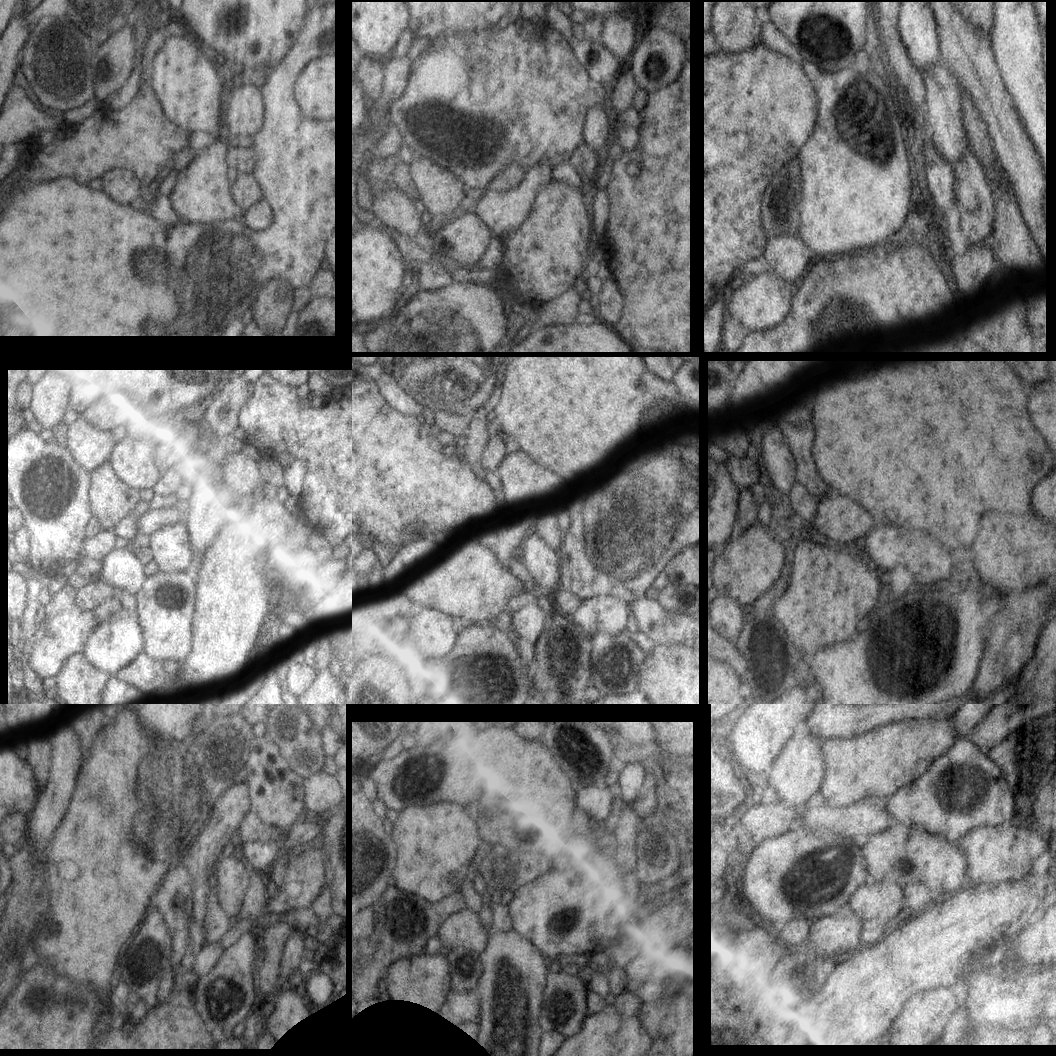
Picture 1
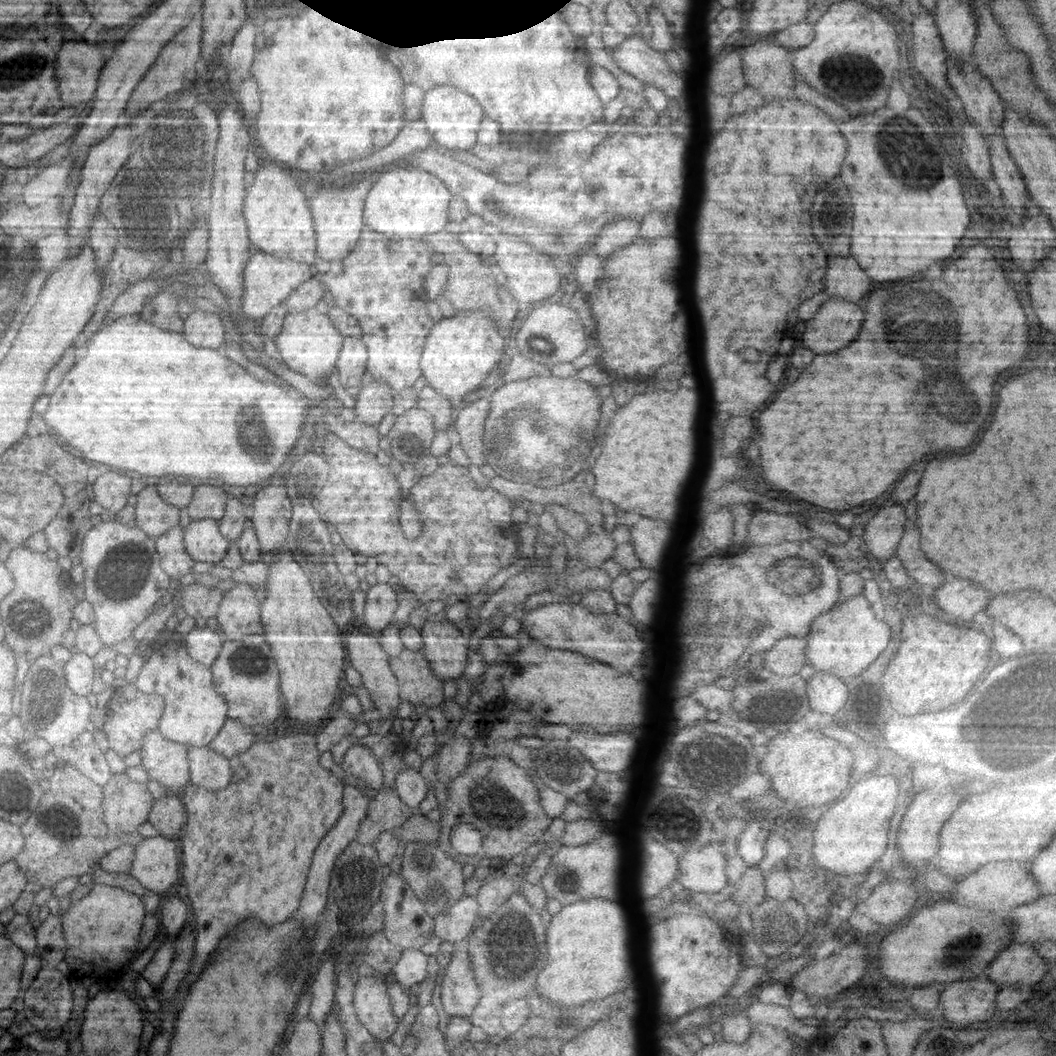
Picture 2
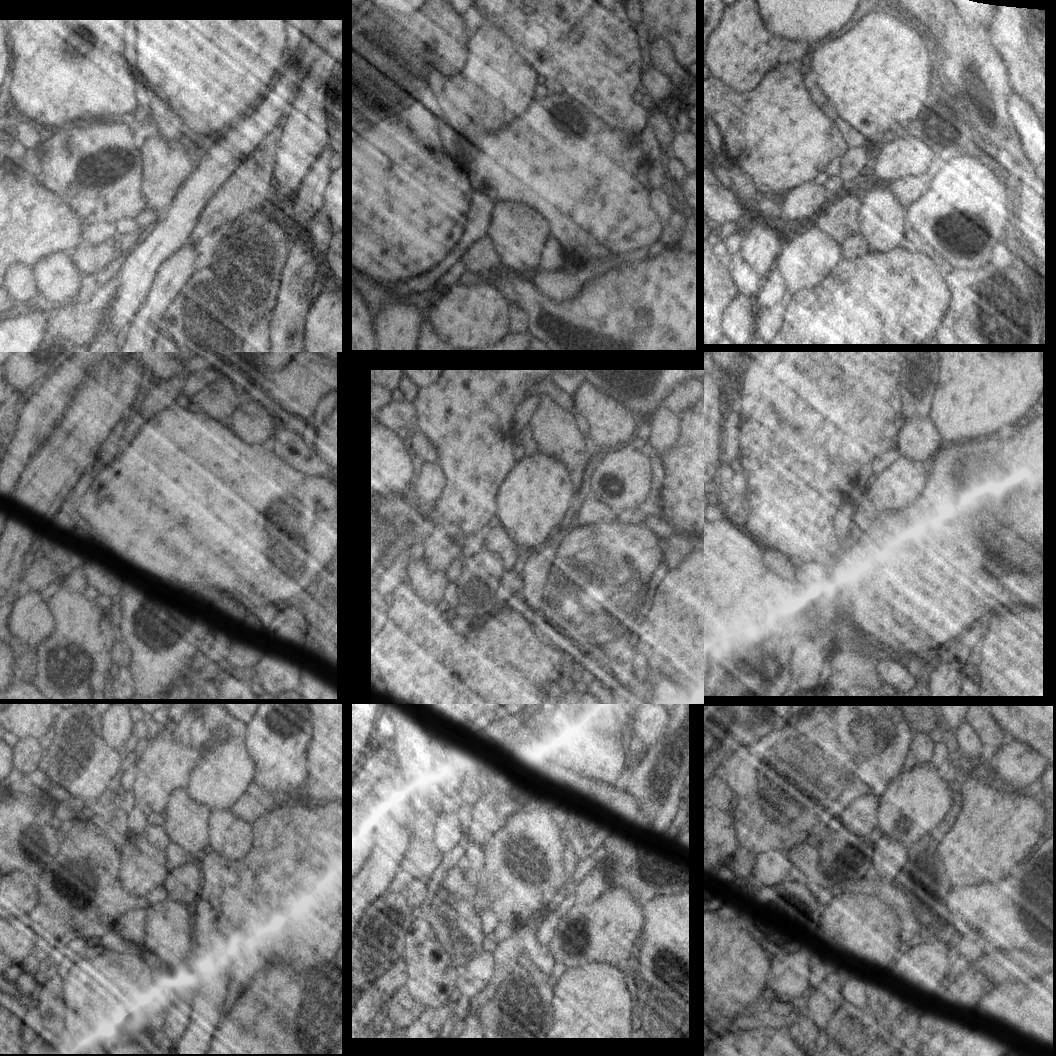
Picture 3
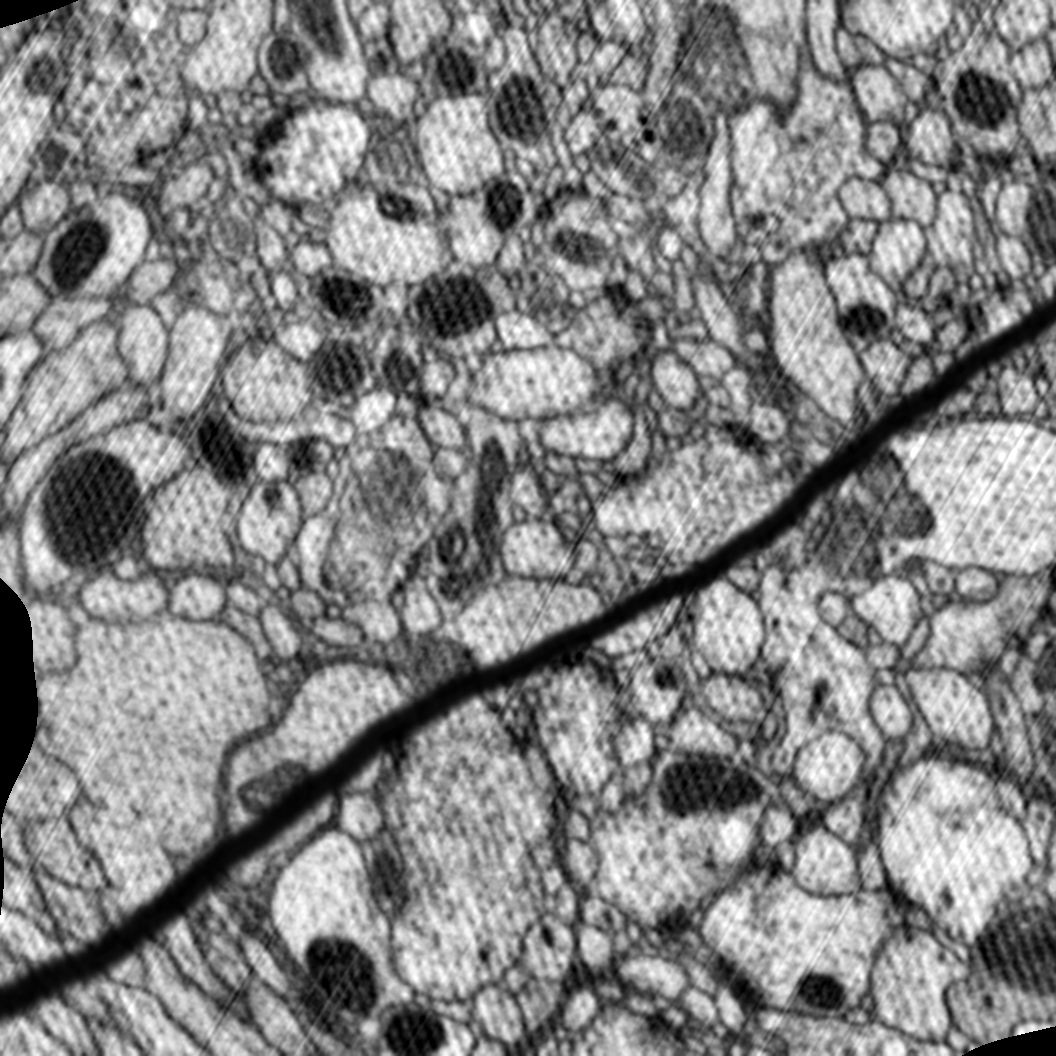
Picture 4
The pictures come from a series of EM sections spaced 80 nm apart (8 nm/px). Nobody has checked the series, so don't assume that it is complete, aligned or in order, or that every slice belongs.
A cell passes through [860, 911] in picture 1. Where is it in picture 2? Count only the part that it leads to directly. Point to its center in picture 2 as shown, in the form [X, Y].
[1019, 965]

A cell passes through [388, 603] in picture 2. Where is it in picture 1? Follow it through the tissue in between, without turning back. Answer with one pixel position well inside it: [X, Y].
[267, 519]

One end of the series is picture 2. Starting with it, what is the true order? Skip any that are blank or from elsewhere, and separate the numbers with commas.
2, 3, 4, 1

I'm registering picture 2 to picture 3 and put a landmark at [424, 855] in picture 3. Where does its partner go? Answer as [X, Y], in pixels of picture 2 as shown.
[389, 811]

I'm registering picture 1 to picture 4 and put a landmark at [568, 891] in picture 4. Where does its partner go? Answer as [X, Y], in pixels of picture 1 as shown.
[618, 96]

